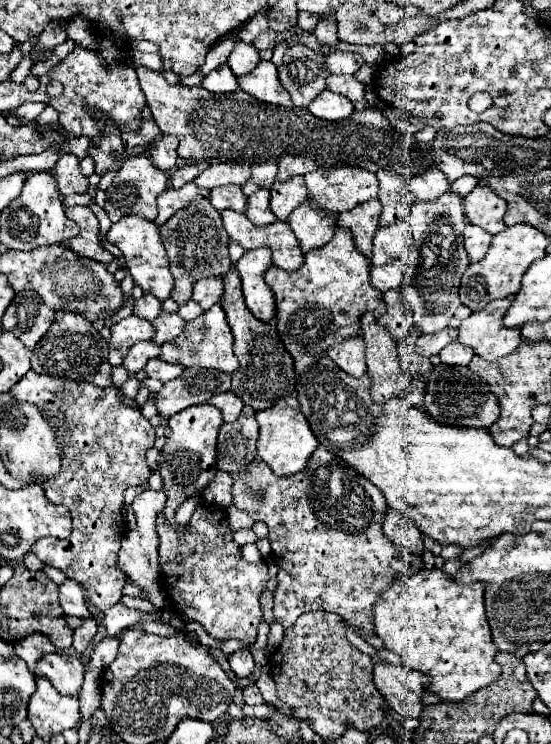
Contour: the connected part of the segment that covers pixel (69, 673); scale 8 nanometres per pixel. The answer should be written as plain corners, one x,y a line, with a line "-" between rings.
54,652
50,656
42,656
34,674
48,678
60,694
78,696
84,682
84,664
76,656

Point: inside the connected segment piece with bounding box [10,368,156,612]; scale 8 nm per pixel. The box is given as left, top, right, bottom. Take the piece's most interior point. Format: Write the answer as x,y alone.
104,441

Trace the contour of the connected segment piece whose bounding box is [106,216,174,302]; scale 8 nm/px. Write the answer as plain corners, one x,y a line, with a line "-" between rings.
126,216
112,224
112,228
106,234
106,240
114,246
118,246
126,258
128,270
134,278
134,282
144,290
144,294
152,294
158,300
170,298
170,290
174,286
170,268
168,268
168,256
162,244
162,238
158,234
158,226
154,226
150,220
142,220
138,216

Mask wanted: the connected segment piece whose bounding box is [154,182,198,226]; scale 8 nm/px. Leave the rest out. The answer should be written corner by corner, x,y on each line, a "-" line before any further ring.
192,182
184,184
182,188
166,188
158,198
158,216
154,224
162,226
176,210
186,206
192,198
196,198
196,194
198,194
198,186

